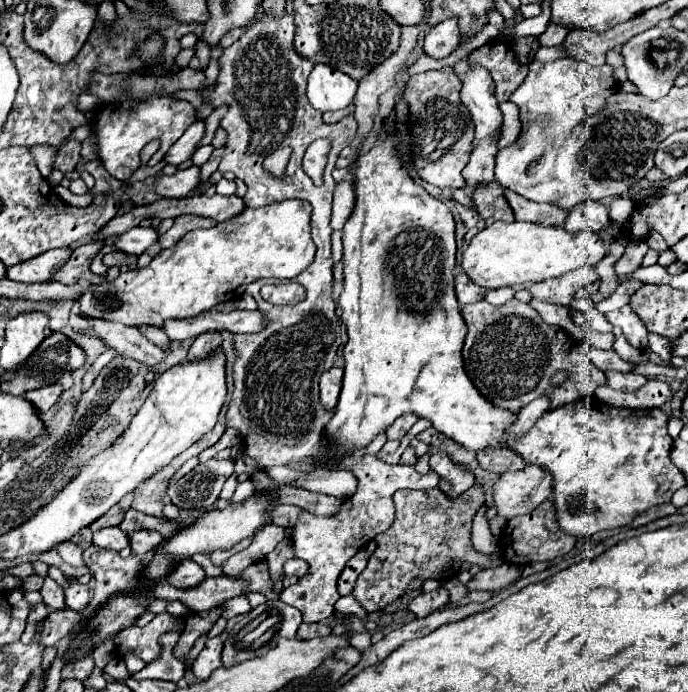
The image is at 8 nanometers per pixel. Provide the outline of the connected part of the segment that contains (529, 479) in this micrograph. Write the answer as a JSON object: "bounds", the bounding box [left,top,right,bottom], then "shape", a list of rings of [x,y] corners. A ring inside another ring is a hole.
{"bounds":[493,464,551,520],"shape":[[[527,464],[523,470],[509,470],[493,486],[495,508],[505,520],[529,514],[551,496],[551,486],[551,472],[541,466]]]}

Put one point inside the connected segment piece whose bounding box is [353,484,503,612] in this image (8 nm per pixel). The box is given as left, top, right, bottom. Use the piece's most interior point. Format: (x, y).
(431, 537)

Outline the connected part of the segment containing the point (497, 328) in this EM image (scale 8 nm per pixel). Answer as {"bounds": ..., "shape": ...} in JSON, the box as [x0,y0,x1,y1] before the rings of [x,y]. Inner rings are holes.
{"bounds":[461,300,605,414],"shape":[[[479,300],[461,308],[465,324],[469,328],[463,344],[465,372],[475,388],[491,400],[497,408],[505,408],[519,414],[523,406],[539,396],[551,396],[551,408],[559,408],[575,402],[577,398],[593,394],[605,384],[605,374],[597,374],[597,384],[575,384],[577,374],[567,374],[561,384],[553,384],[553,376],[561,370],[551,370],[551,340],[559,342],[565,332],[557,326],[549,326],[541,316],[521,300],[511,300],[505,306],[491,306],[487,300]],[[555,330],[555,332],[553,332]]]}

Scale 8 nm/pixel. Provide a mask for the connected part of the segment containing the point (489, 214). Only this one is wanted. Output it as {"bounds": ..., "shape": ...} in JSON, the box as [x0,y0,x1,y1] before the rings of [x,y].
{"bounds":[473,182,515,226],"shape":[[[491,182],[483,188],[477,188],[473,192],[473,202],[475,202],[475,208],[477,208],[479,216],[485,220],[487,226],[491,226],[497,220],[503,220],[503,222],[513,222],[515,220],[513,210],[507,204],[507,200],[503,196],[503,190],[497,182]]]}

